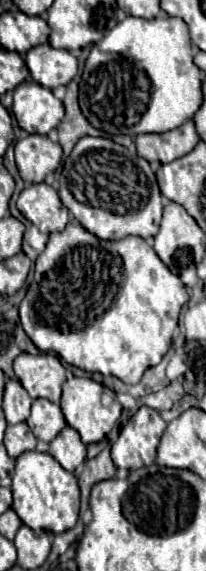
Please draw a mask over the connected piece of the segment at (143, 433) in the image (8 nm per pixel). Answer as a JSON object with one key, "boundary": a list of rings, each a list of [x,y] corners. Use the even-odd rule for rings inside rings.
{"boundary":[[[142,406],[120,430],[116,444],[112,446],[112,460],[120,470],[138,470],[142,466],[150,466],[156,458],[156,448],[162,432],[166,430],[166,422],[162,416]]]}

